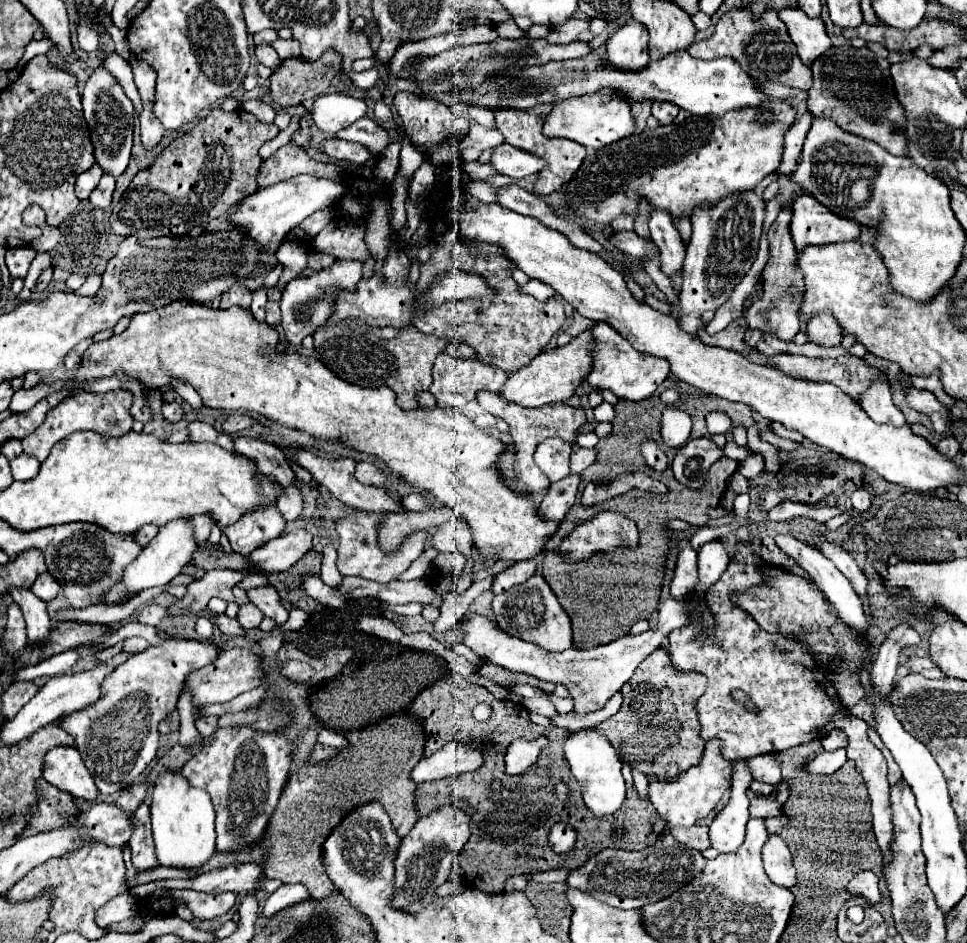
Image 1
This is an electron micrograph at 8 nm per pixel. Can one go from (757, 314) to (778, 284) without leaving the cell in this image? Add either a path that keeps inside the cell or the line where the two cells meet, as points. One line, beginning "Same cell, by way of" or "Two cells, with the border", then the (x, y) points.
Same cell, by way of (766, 300)

